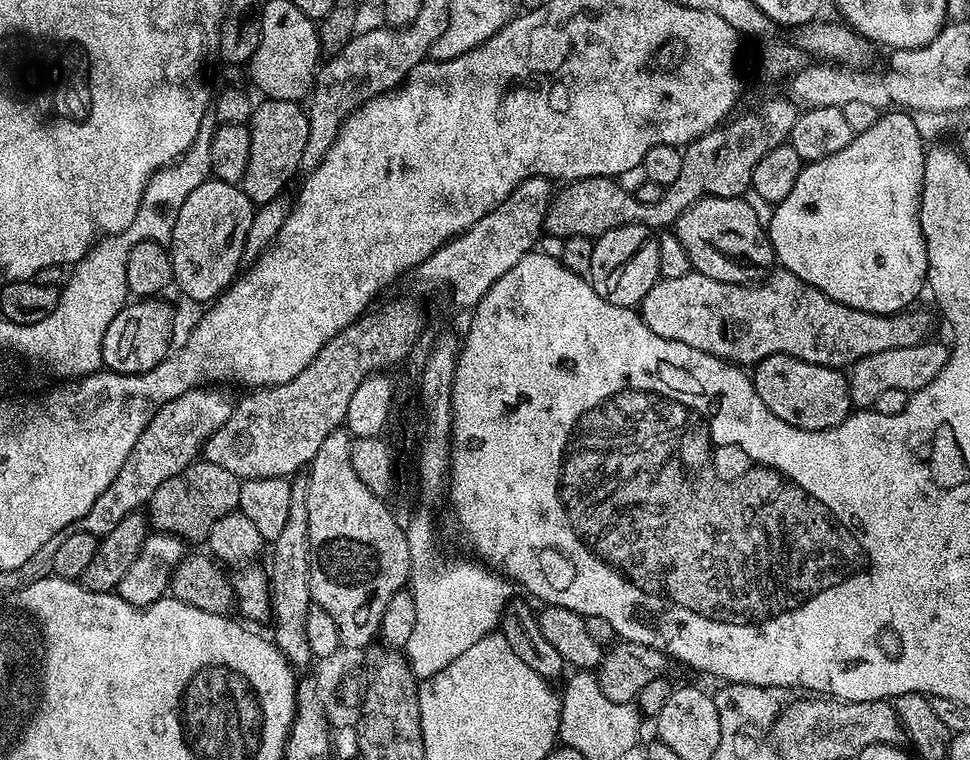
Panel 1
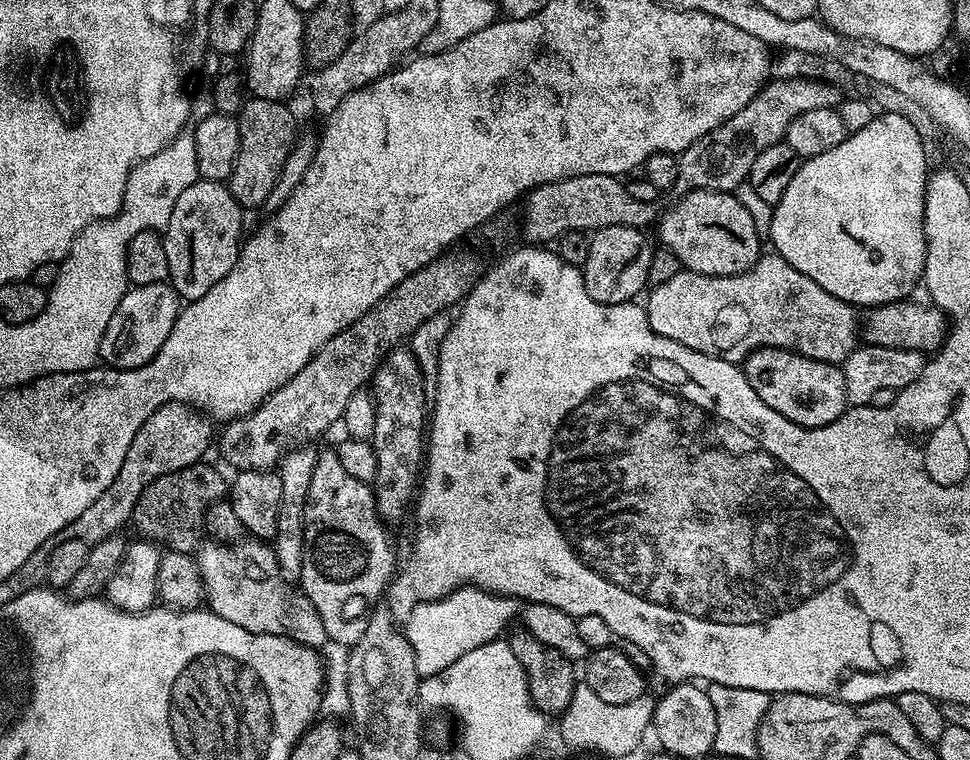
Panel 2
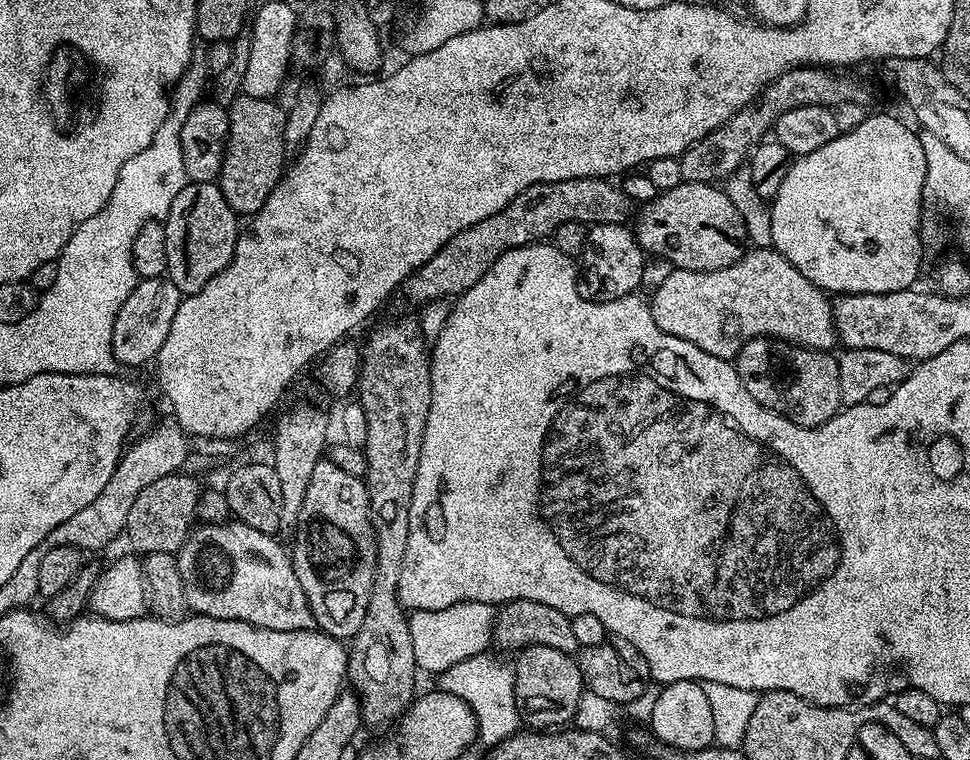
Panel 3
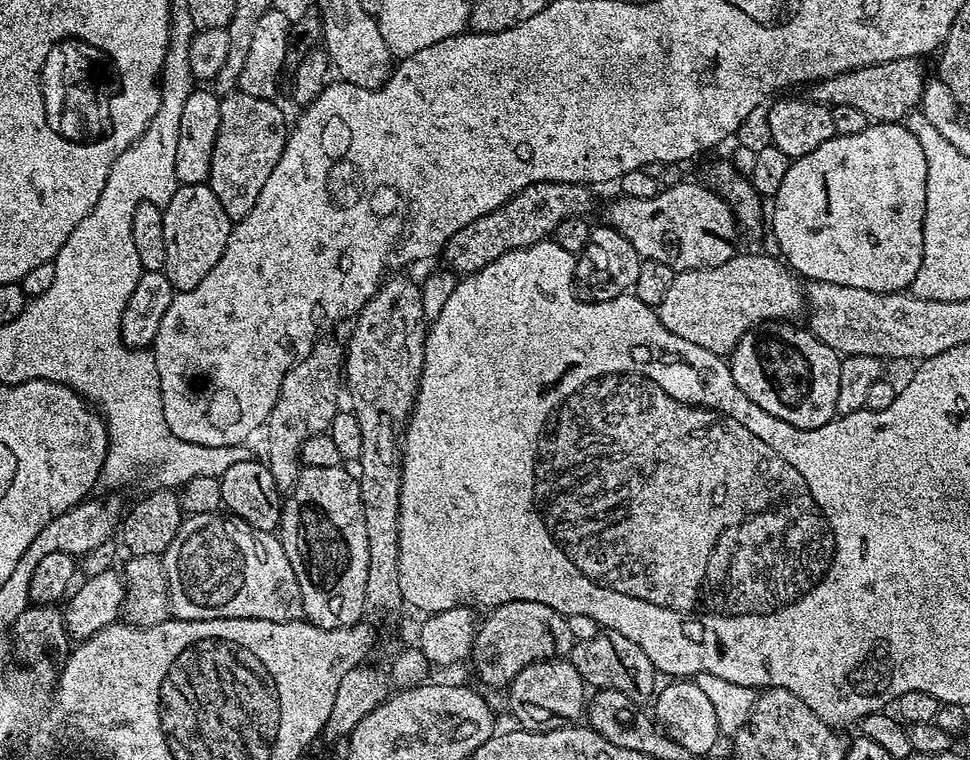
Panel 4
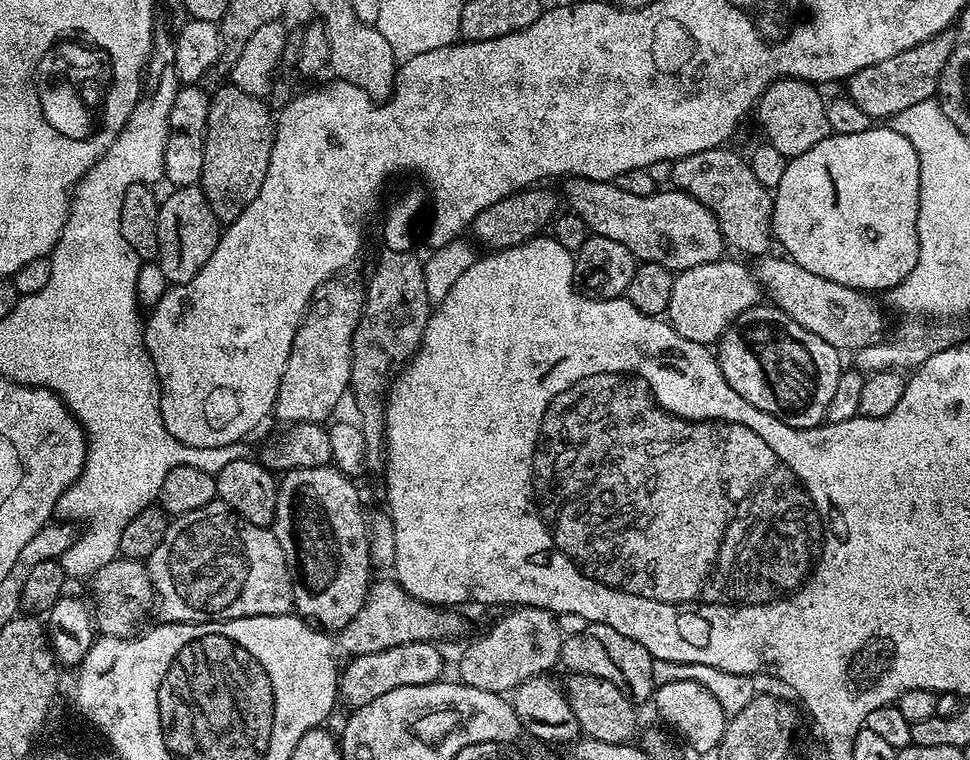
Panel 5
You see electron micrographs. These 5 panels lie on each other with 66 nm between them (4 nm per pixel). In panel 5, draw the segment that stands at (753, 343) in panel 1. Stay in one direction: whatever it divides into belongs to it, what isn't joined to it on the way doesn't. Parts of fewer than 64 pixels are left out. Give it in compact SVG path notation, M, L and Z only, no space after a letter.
M728 259L687 268L673 279L666 319L682 338L705 346L715 345L742 313L761 303L762 289L755 271Z

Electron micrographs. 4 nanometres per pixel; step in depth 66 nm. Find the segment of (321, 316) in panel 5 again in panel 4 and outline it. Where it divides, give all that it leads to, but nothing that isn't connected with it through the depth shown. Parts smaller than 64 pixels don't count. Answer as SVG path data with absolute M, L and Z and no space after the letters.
M317 339L313 343L312 349L305 356L299 357L292 365L291 370L282 378L282 390L278 390L278 402L274 402L274 410L266 418L262 429L262 436L265 436L264 444L268 447L268 457L266 463L270 474L274 474L278 490L282 494L292 491L294 482L300 477L302 461L300 450L304 443L312 436L323 436L334 422L342 400L342 373L345 371L345 349L332 340Z

